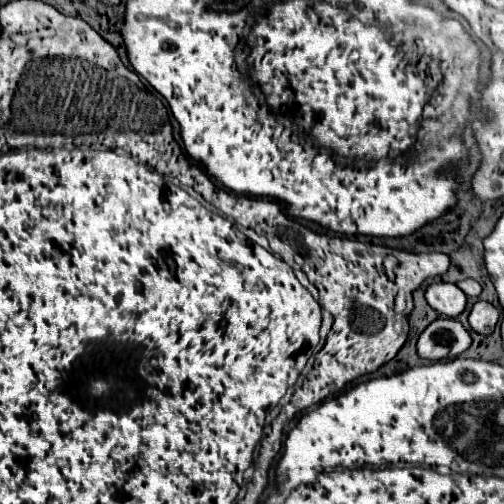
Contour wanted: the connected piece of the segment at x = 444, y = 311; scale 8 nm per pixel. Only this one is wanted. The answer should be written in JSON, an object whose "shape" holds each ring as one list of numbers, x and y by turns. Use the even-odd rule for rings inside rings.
{"shape":[[430,284,426,288,426,302,442,316,458,316,466,308,466,294,456,284]]}

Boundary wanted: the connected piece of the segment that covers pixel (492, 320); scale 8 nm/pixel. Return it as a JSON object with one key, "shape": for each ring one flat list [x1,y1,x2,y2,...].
{"shape":[[478,300,472,310,470,310,470,316,468,316,468,324,474,332,482,334,482,336,488,336,494,332,494,326,498,322,498,310,490,304,490,302,484,302,484,300]]}

